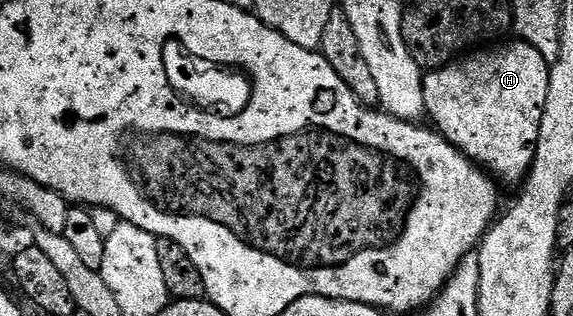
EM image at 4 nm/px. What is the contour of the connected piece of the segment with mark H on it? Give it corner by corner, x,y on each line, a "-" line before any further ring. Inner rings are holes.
514,39
511,45
503,49
494,48
498,47
479,48
465,59
455,59
442,69
429,70
422,78
424,107
426,117
434,120
433,128
442,134
449,145
456,146
471,163
481,167
499,182
507,181
517,186
525,182
530,166
534,164
540,123
548,103
552,66
544,59
544,55
540,55
540,51
536,51
536,47
521,39

